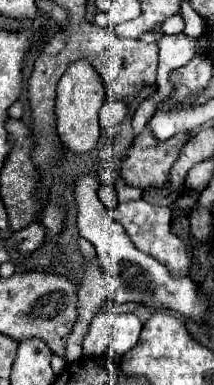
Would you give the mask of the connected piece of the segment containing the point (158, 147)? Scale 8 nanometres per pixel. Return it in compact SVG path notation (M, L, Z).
M145 124L143 130L135 136L131 148L129 148L129 154L127 158L123 160L123 166L121 166L121 176L123 180L127 182L127 186L133 186L133 188L141 188L141 190L147 190L147 188L165 188L169 176L171 176L171 166L177 162L179 154L181 154L181 148L193 138L191 132L179 132L167 140L157 140L151 132L151 126Z

